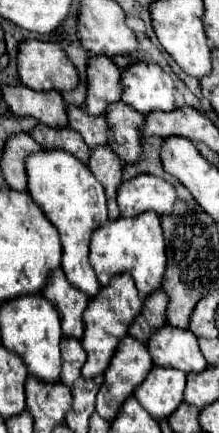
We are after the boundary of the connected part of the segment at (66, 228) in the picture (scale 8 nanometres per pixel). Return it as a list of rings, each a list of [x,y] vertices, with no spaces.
[[[41,151],[37,155],[29,155],[27,171],[29,171],[29,187],[27,187],[29,195],[59,231],[63,245],[61,269],[67,281],[85,295],[95,297],[101,285],[89,263],[89,243],[93,231],[107,223],[105,189],[89,171],[89,167],[77,163],[77,159],[73,159],[73,155],[69,155],[67,151]]]

